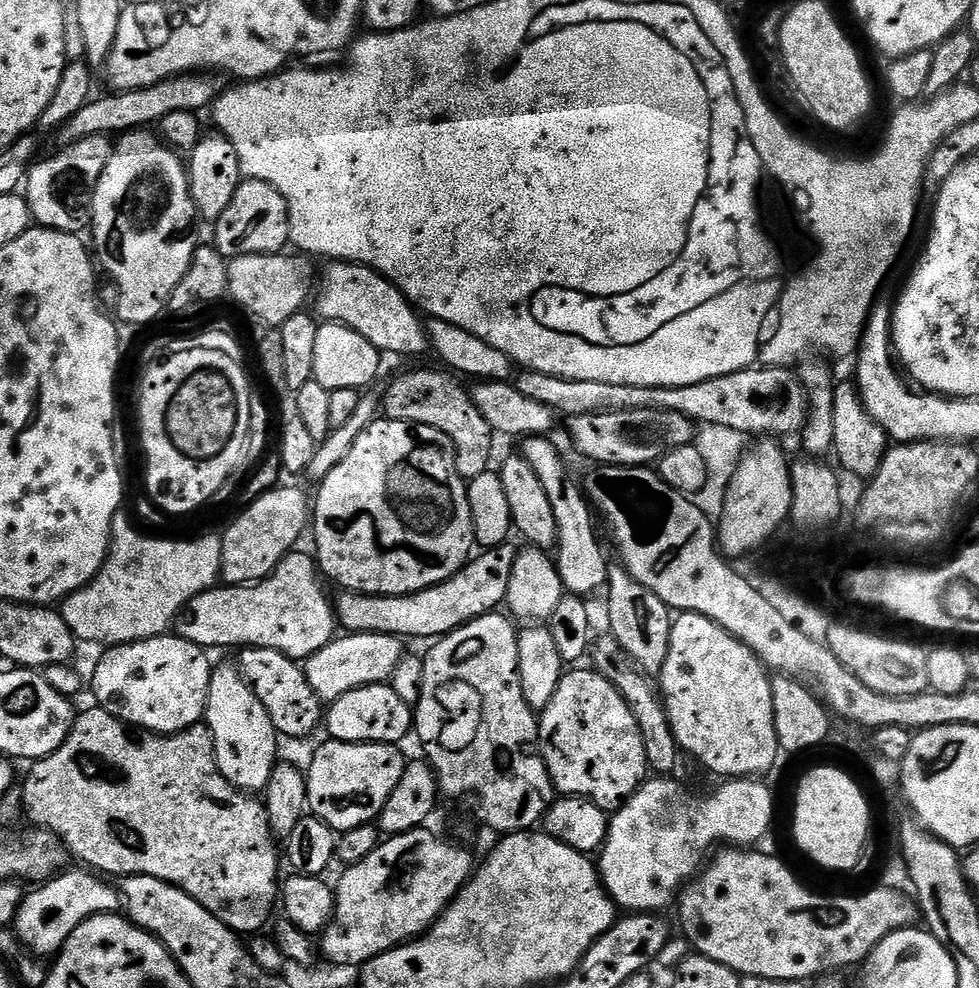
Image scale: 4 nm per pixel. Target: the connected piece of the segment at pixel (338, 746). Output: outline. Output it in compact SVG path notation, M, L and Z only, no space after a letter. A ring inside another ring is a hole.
M325 739L319 745L314 760L306 772L308 782L307 811L326 822L338 834L371 824L379 817L386 798L394 794L406 756L394 744L347 744L341 740Z

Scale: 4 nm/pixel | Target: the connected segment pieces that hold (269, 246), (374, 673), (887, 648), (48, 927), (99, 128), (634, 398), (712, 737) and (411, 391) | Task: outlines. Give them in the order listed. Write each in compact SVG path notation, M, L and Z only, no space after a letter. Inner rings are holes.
M241 179L238 190L234 190L234 198L230 198L230 206L222 210L222 214L214 222L214 228L214 246L225 258L250 254L275 256L283 253L290 244L286 198L282 198L282 194L278 194L278 190L274 190L274 186L266 182Z
M354 632L333 638L322 650L309 656L303 665L310 686L314 686L314 694L325 705L332 704L342 694L350 694L350 690L358 690L371 684L386 684L391 681L398 662L406 654L405 641L390 634L374 634L373 632Z
M833 623L827 636L828 649L858 678L865 686L870 686L878 694L887 696L913 696L929 691L926 674L928 652L916 644L903 644L900 640L887 640L884 636L875 636L872 632L863 632L860 628L851 628L848 624Z
M92 870L68 871L61 871L43 886L33 887L36 889L25 895L19 910L16 911L14 932L19 937L19 943L25 949L28 947L28 952L33 957L55 957L79 924L86 922L91 916L116 914L121 911L122 897L119 887L112 885L111 888L107 879L101 878Z
M208 74L171 76L169 80L163 80L149 88L130 88L127 92L111 94L112 96L97 95L86 106L82 106L82 110L78 110L74 118L70 118L59 128L55 133L57 145L65 148L87 136L111 137L112 132L123 134L129 130L144 130L166 118L166 114L171 112L199 113L200 108L207 109L218 95L218 87L211 78L213 79Z
M757 366L738 370L734 374L726 374L722 378L710 378L694 386L674 386L673 388L639 388L638 386L614 386L614 382L582 382L531 370L524 370L521 373L521 376L519 373L514 380L516 389L526 394L526 398L534 402L542 402L542 406L550 406L550 410L554 410L560 418L617 412L618 410L666 410L674 414L682 414L700 426L706 424L730 426L730 430L738 430L748 438L781 438L780 436L792 435L795 437L808 423L808 397L804 395L804 387L800 385L797 373L784 366Z
M681 612L672 621L670 654L658 677L658 691L676 743L720 778L760 778L782 756L774 730L774 698L769 669L738 638L697 612Z
M420 368L417 372L408 372L405 376L398 377L389 386L388 393L383 393L382 412L389 420L401 420L442 430L442 434L452 439L452 446L456 450L456 473L470 482L489 471L494 433L486 418L478 414L478 406L474 406L469 389L464 389L455 375L439 371L431 372L428 368Z

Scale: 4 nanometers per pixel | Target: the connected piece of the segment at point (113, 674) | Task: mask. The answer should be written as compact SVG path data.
M178 634L155 636L149 640L139 640L136 644L117 644L96 664L90 676L90 692L96 695L95 703L105 708L111 716L117 716L125 724L143 730L148 734L170 736L174 732L184 732L204 720L206 698L210 690L210 678L214 667L208 661L209 653L194 642L183 640Z

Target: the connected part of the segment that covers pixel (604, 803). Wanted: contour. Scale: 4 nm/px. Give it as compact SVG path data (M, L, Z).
M585 666L577 672L565 671L564 677L558 682L554 698L550 698L548 705L539 713L538 723L538 751L557 793L579 796L582 800L597 804L603 812L612 814L640 789L649 775L646 746L642 746L642 734L634 714L630 714L630 706L626 706L622 694L614 690L609 680L602 678L591 667Z

